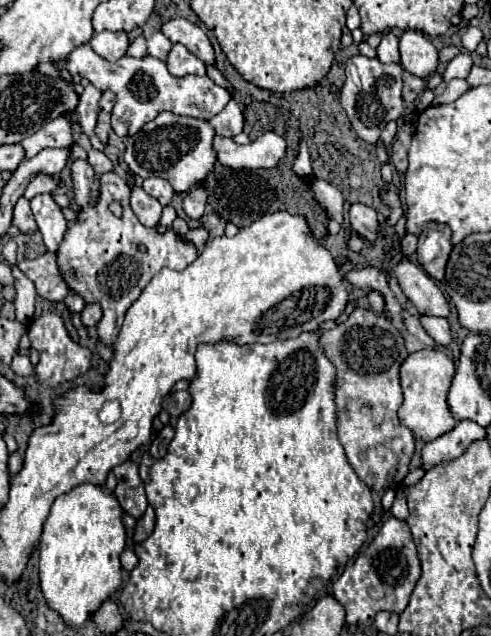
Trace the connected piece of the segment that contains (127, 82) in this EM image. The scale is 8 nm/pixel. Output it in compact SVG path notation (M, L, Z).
M89 44L77 46L71 52L69 60L65 62L65 68L73 76L77 74L89 80L99 90L111 90L115 94L117 106L111 112L111 126L117 132L117 136L137 134L149 120L153 120L161 112L173 112L179 116L193 116L193 118L209 120L217 112L221 112L231 98L231 94L225 88L217 86L207 76L187 74L183 78L175 78L169 74L165 62L153 56L145 56L145 58L123 56L117 62L109 62L97 56L93 48L89 48Z

